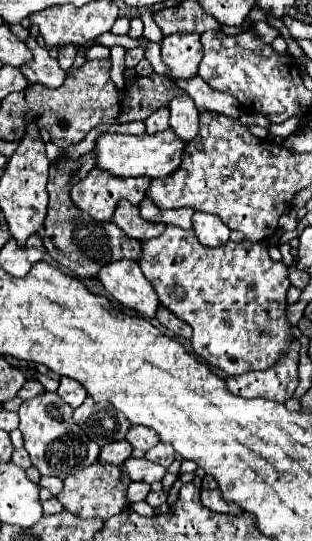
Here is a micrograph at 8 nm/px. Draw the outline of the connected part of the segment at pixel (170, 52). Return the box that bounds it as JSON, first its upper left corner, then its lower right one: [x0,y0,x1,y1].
[160,34,202,80]

